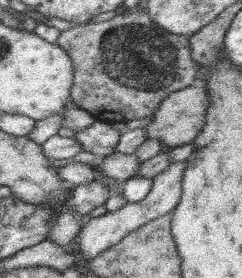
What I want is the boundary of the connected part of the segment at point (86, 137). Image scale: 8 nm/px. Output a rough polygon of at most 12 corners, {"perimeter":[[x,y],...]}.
{"perimeter":[[95,121],[75,131],[83,151],[100,158],[117,152],[120,126]]}

